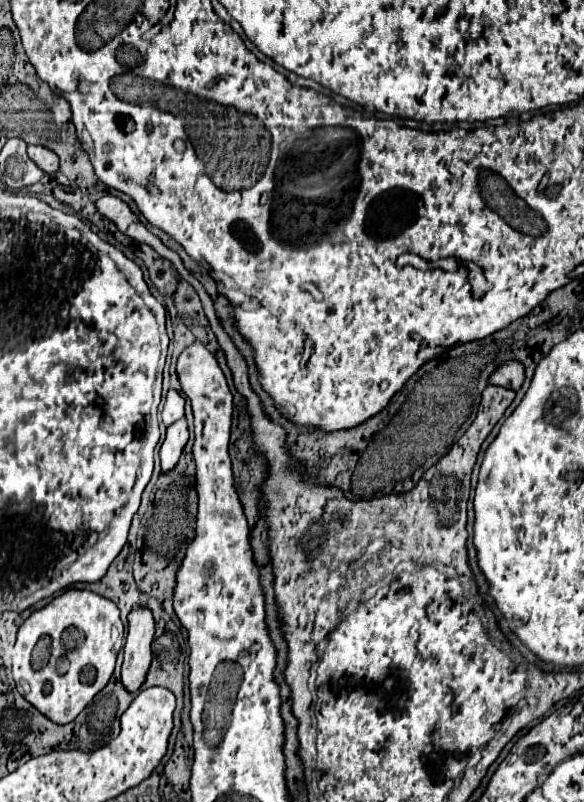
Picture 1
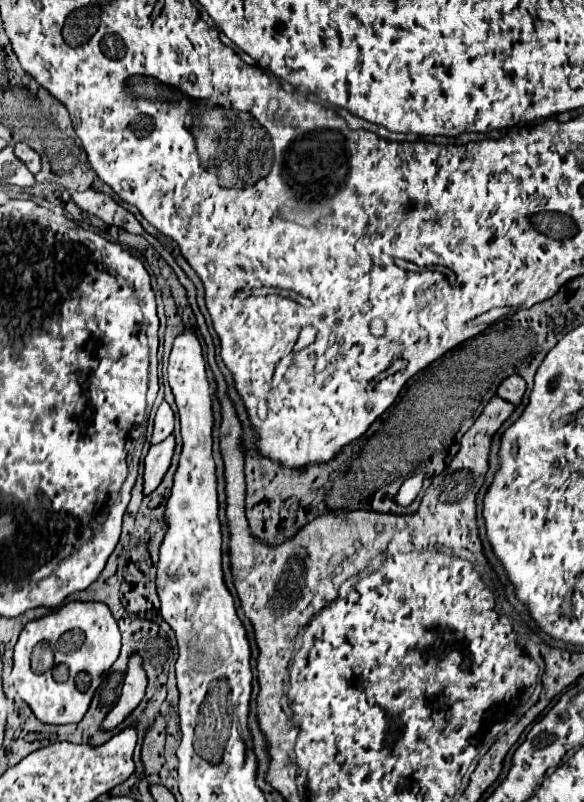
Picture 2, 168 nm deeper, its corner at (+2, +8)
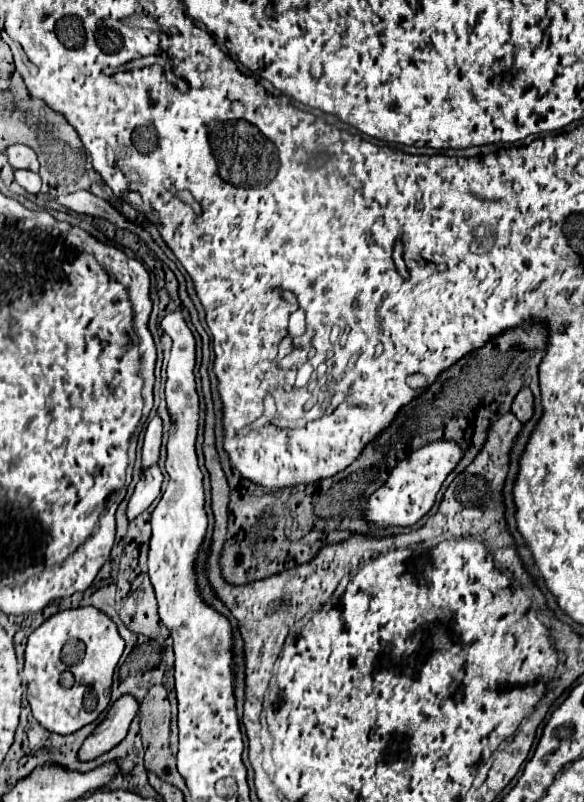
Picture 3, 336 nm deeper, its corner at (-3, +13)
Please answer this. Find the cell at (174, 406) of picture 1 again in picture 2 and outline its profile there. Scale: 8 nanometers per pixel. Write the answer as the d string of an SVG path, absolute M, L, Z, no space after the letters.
M162 401L162 405L156 411L156 417L154 417L152 445L154 443L160 443L162 439L166 439L166 435L170 435L174 431L174 423L176 423L176 417L174 417L172 407L166 401Z

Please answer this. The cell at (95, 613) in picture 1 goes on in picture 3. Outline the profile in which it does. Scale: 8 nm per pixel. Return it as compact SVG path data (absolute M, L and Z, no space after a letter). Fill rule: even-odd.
M93 606L63 610L45 620L29 636L25 650L27 702L35 720L45 730L61 736L95 722L109 706L113 672L123 654L123 644L115 622ZM65 670L75 676L75 684L69 690L59 686L59 676Z

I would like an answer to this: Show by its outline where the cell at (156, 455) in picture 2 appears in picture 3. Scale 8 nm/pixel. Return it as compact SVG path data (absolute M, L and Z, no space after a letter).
M151 466L149 470L143 472L143 478L137 482L135 492L127 504L127 520L135 520L143 510L151 506L151 502L161 492L161 482L163 482L163 476L157 466Z

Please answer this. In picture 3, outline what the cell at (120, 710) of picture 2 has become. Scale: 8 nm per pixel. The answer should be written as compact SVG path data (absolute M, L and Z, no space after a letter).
M131 696L119 698L113 704L113 708L109 710L107 718L83 742L83 746L79 748L77 758L81 762L89 762L89 760L99 758L101 754L113 750L127 736L129 724L135 718L137 710L139 710L139 702L135 698L131 698Z

